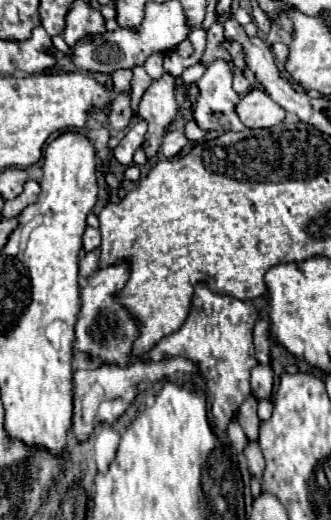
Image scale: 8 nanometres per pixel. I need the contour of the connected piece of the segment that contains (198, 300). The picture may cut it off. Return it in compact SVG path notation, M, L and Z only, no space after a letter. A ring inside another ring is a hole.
M203 282L195 286L195 294L191 300L191 310L175 334L165 336L149 354L145 354L139 360L151 362L151 360L163 360L171 356L187 356L191 358L199 368L207 382L207 390L213 398L211 402L211 414L213 424L219 430L227 428L227 422L237 414L241 402L251 394L249 384L249 372L257 364L255 350L253 350L253 326L257 320L257 310L253 304L237 300L233 296L219 296L211 292ZM205 308L211 308L209 312Z

